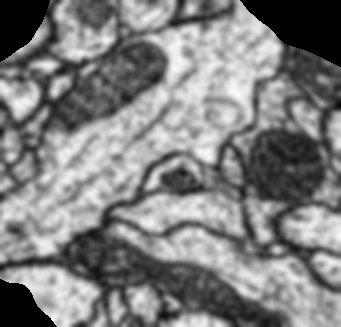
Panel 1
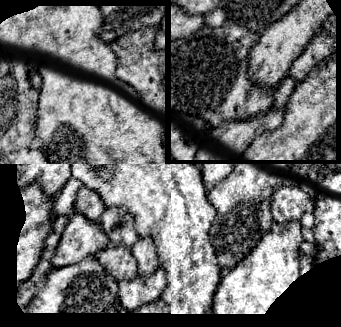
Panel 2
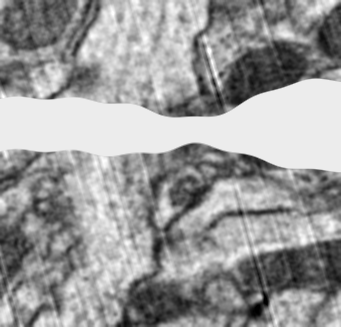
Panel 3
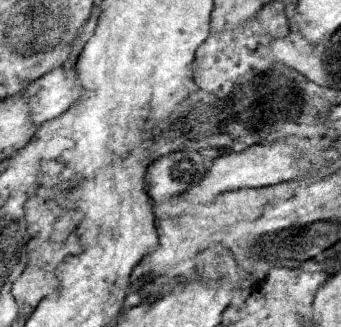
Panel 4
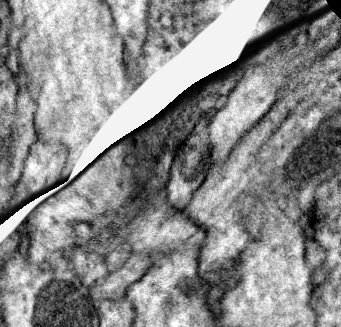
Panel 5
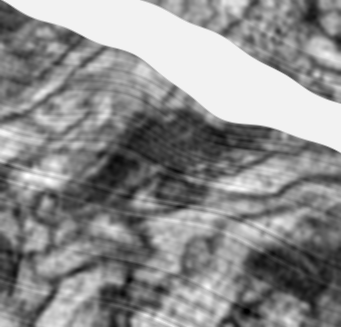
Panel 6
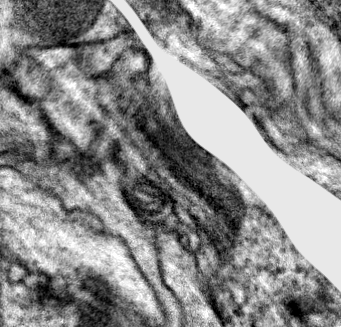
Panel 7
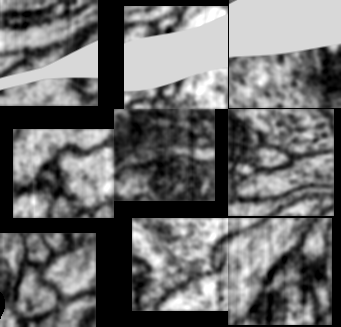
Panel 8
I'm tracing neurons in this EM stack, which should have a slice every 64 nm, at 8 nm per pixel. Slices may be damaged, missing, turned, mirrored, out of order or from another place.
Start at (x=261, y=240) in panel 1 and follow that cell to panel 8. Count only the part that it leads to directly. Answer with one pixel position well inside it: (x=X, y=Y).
(x=280, y=94)

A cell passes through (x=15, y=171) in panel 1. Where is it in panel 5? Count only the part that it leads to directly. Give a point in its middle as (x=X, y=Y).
(x=117, y=258)

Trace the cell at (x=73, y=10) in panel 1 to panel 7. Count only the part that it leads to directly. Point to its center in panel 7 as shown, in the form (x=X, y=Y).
(x=264, y=52)

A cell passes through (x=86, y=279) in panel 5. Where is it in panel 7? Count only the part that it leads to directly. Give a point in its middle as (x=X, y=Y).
(x=98, y=59)

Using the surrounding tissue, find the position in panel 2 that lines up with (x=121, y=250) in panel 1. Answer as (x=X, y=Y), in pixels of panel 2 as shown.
(x=241, y=209)

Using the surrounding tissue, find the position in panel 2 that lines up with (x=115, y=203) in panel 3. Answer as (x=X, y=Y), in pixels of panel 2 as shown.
(x=159, y=168)

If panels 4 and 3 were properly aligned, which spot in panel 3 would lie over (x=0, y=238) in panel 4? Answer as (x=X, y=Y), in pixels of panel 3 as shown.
(x=0, y=246)

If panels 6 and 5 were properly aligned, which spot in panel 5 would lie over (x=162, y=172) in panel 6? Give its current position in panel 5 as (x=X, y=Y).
(x=174, y=155)

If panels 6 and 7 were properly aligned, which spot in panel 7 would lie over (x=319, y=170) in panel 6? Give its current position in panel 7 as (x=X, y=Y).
(x=194, y=326)

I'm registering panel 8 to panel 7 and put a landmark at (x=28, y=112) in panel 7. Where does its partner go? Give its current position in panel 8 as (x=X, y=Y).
(x=65, y=311)

